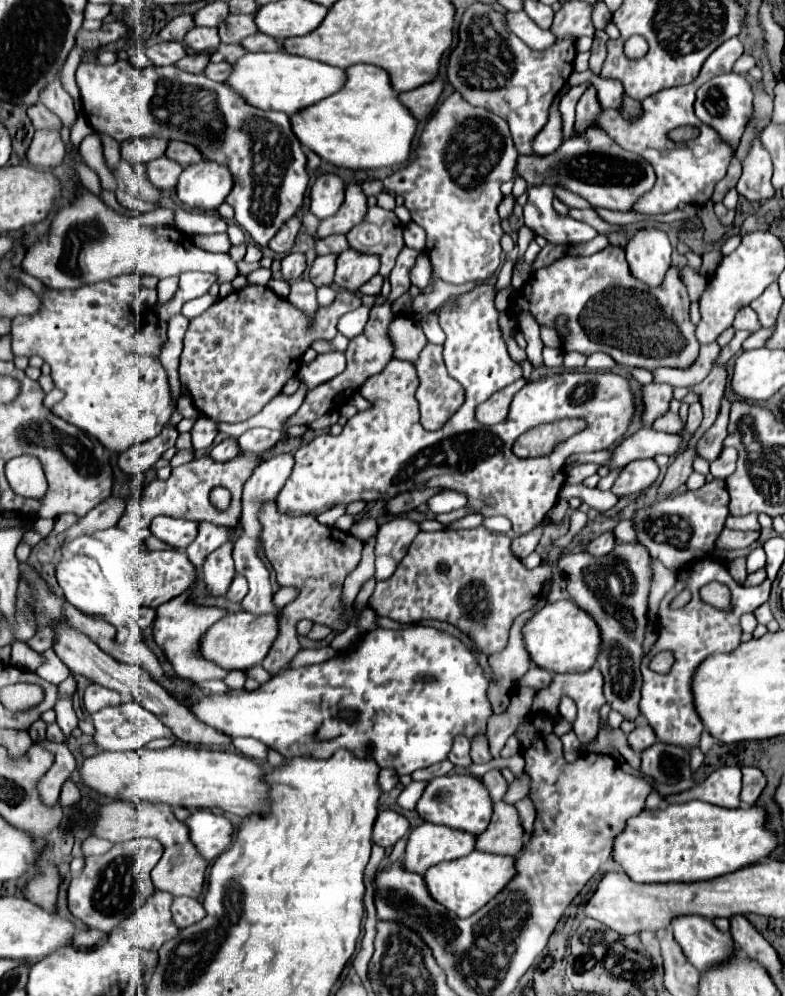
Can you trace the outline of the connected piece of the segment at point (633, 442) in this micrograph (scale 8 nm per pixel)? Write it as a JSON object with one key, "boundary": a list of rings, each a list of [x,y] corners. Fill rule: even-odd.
{"boundary":[[[642,427],[634,435],[620,441],[620,445],[612,451],[612,457],[604,467],[612,471],[616,467],[628,465],[634,459],[654,457],[658,453],[674,455],[678,453],[680,443],[682,443],[682,435],[668,435],[668,433],[654,431],[652,427]]]}

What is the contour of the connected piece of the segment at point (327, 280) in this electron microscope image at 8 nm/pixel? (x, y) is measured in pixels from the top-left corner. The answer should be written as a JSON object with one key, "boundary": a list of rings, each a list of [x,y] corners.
{"boundary":[[[324,255],[324,257],[316,257],[312,267],[310,267],[310,281],[316,287],[330,287],[332,285],[332,277],[334,277],[334,269],[336,269],[336,255]]]}

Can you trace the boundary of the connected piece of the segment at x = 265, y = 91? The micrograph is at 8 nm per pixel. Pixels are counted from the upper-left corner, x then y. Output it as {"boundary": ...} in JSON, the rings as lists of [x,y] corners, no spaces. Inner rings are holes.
{"boundary":[[[286,51],[278,53],[246,53],[234,63],[234,71],[228,85],[236,89],[244,99],[258,109],[274,109],[282,113],[298,113],[318,101],[338,93],[346,83],[346,71],[328,63],[292,55]]]}

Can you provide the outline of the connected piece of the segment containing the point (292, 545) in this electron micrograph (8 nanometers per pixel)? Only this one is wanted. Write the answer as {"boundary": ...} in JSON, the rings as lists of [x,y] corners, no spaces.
{"boundary":[[[274,501],[266,503],[258,515],[262,523],[262,543],[264,553],[270,559],[270,563],[276,569],[276,579],[282,587],[294,585],[300,589],[300,597],[286,605],[280,613],[280,635],[274,641],[270,653],[262,661],[262,667],[274,677],[290,669],[290,663],[294,655],[302,649],[298,635],[296,635],[296,623],[302,619],[312,619],[314,623],[332,627],[334,631],[342,631],[344,623],[340,619],[342,605],[342,583],[346,575],[358,565],[360,553],[362,553],[362,541],[356,539],[350,533],[344,533],[336,527],[324,527],[320,525],[312,515],[304,517],[290,517],[276,511]]]}

